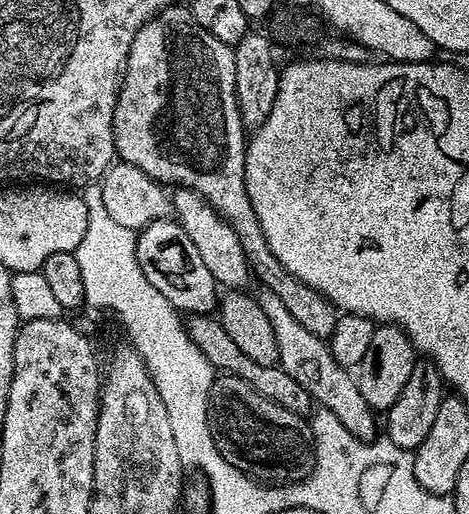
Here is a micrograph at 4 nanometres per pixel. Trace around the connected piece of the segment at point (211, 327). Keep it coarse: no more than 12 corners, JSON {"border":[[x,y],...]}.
{"border":[[190,314],[185,328],[215,370],[300,415],[313,398],[278,365],[237,351],[214,316]]}

